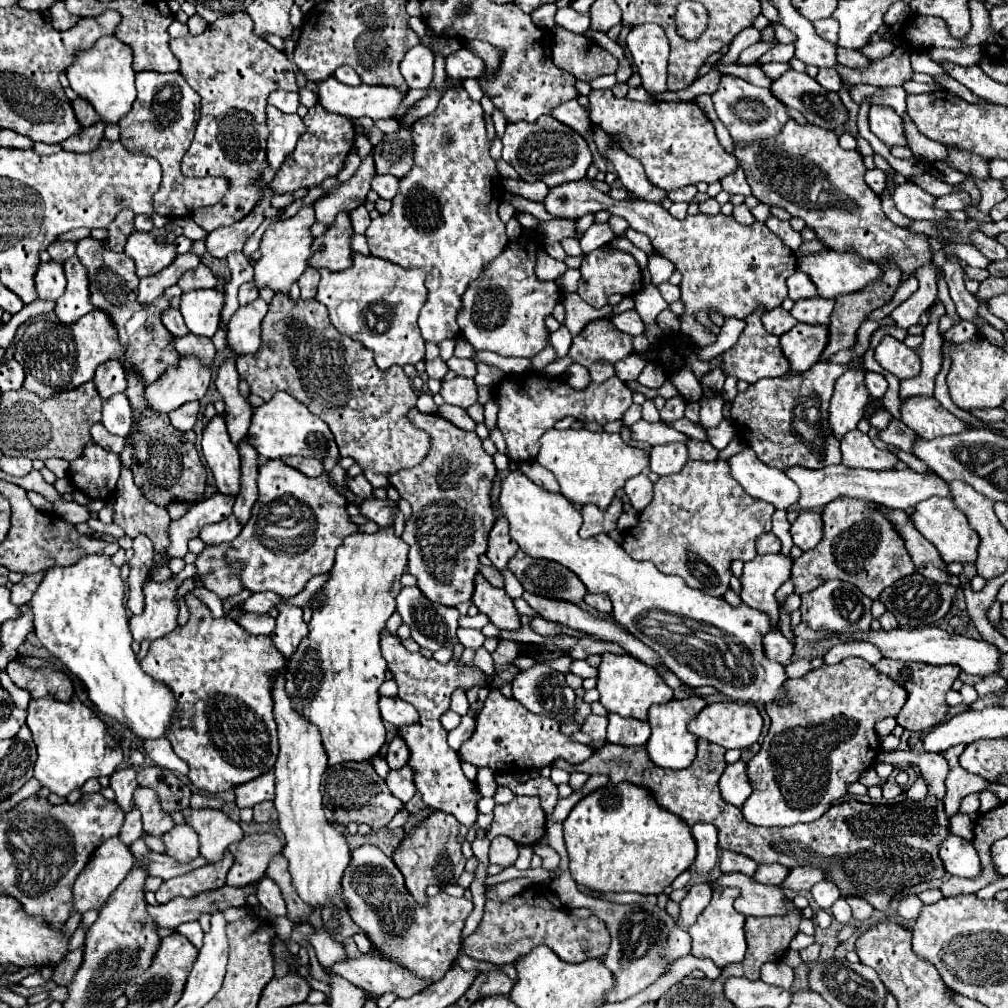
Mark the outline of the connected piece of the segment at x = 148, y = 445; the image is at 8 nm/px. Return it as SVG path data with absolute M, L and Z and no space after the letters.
M129 369L125 395L129 397L133 415L143 413L141 423L137 421L137 431L133 433L133 441L131 441L133 443L131 471L135 475L135 485L143 491L143 495L151 503L157 503L159 507L167 507L175 499L185 499L189 503L195 503L203 495L205 479L207 479L207 471L195 449L195 431L187 431L187 433L177 431L169 423L167 415L161 415L147 405L143 393L145 393L145 383L141 381L139 375L135 375Z

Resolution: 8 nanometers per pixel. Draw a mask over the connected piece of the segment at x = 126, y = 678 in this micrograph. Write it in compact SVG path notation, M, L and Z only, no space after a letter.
M85 555L75 565L51 567L35 591L29 607L35 615L35 635L41 645L59 657L87 687L97 709L141 739L165 737L175 707L173 693L141 671L131 651L131 631L123 605L123 579L119 567L105 555Z

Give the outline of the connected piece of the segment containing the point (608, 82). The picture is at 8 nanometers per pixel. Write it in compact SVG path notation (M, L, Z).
M615 74L603 75L590 82L592 89L612 89L617 83Z

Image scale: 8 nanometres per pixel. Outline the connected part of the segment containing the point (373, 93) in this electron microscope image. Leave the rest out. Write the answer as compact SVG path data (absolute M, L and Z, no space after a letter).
M335 77L319 81L317 95L321 107L351 119L363 115L371 119L389 119L403 101L403 95L393 87L349 87L339 83Z

